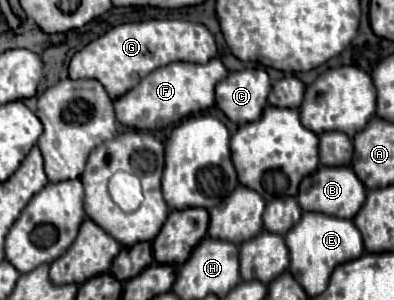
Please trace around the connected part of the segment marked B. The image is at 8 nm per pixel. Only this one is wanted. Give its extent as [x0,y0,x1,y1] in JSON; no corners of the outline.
[298,167,366,219]

